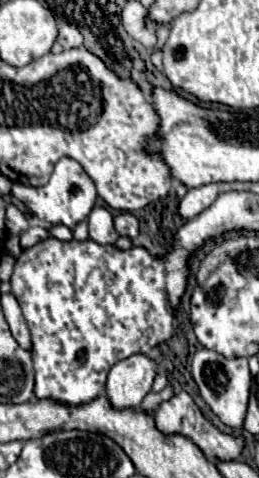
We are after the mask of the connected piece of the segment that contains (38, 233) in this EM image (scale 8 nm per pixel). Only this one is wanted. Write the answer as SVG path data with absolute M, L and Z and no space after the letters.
M33 226L33 228L29 228L29 230L25 230L25 232L21 234L21 238L19 238L19 244L21 244L21 248L25 250L25 248L29 248L29 246L35 246L37 242L41 242L41 240L47 240L47 238L49 238L49 232L47 232L47 228Z

